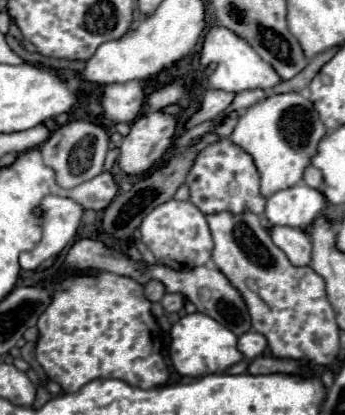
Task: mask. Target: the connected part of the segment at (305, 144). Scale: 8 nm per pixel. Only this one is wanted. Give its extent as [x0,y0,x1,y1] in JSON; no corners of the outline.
[231,93,327,197]

